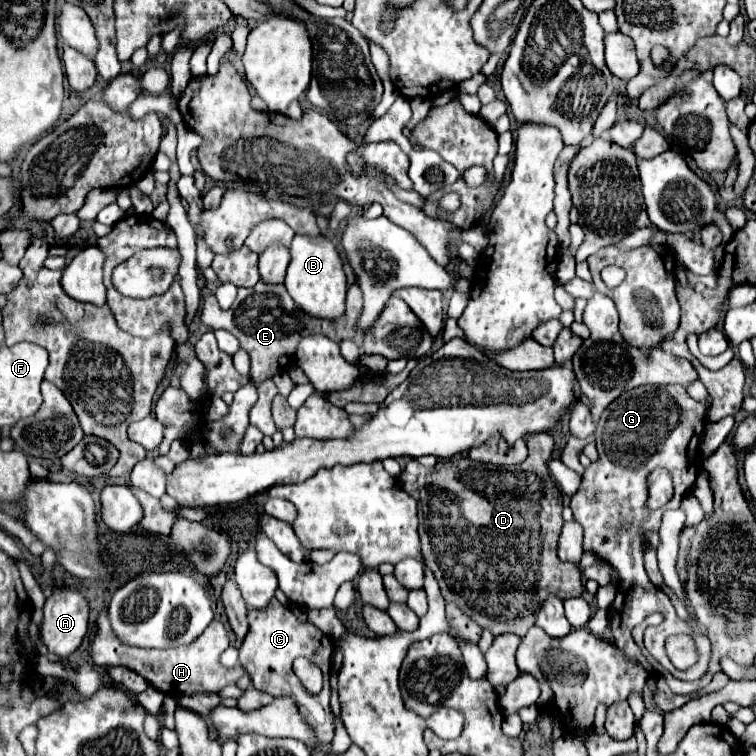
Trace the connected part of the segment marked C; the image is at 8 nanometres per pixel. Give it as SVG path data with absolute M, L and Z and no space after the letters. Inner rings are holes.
M272 598L270 604L262 610L250 610L248 622L250 622L250 628L240 646L240 664L250 674L252 686L260 692L272 694L274 698L280 698L280 696L292 698L292 702L300 710L302 718L314 728L316 738L322 744L330 744L330 740L334 736L334 722L332 722L332 714L330 714L330 686L328 686L330 660L332 660L332 652L334 652L332 642L324 642L322 630L318 630L310 622L300 622L294 616L294 612L286 606L282 606L276 598ZM298 656L306 656L324 672L324 690L318 696L310 694L300 684L296 674L292 672L292 662Z

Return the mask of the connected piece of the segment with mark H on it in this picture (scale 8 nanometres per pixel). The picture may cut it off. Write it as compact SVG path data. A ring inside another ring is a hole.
M102 612L98 616L98 634L92 642L92 660L98 666L126 666L134 672L138 672L142 678L146 678L154 688L162 690L168 696L180 696L180 694L194 694L194 692L220 692L224 686L236 684L236 680L244 674L242 668L224 668L218 658L224 652L224 648L230 646L228 632L224 630L222 622L212 620L208 628L202 632L198 640L186 646L176 646L168 650L142 650L120 644L116 640L116 634L108 626L108 616Z

